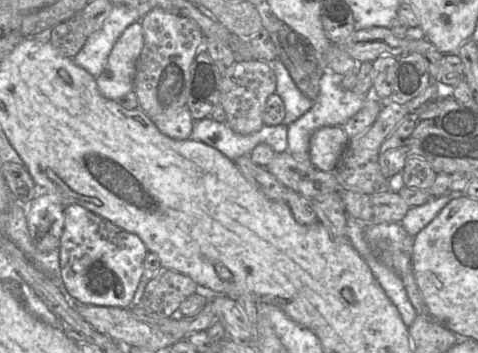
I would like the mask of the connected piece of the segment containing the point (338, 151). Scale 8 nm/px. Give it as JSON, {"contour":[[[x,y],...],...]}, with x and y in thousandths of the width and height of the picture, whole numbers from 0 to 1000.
{"contour":[[[715,357],[661,368],[649,391],[649,459],[667,482],[699,484],[728,397]]]}

